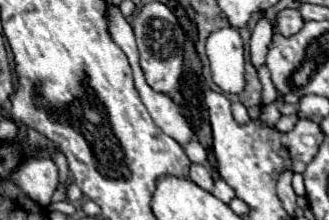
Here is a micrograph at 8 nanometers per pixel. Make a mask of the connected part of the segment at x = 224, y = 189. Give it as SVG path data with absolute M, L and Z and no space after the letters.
M218 179L216 181L216 185L214 185L214 197L218 197L220 201L224 201L224 203L230 203L232 199L234 199L234 193L230 193L232 191L232 187L224 181L224 179Z

